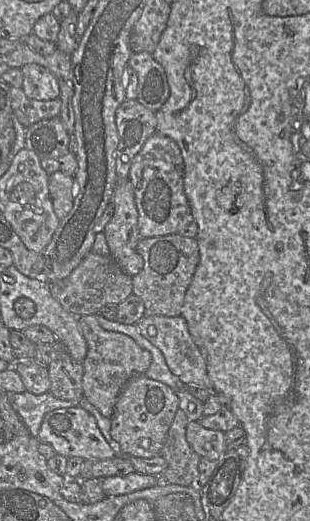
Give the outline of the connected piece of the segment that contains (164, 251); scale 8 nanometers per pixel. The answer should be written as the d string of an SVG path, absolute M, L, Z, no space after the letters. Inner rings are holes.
M178 233L140 238L137 251L144 265L138 274L132 276L132 291L143 301L145 315L181 315L185 293L200 260L197 240Z

